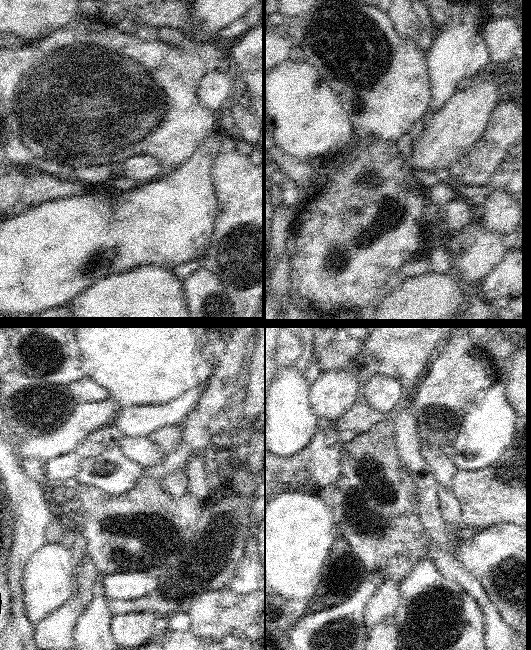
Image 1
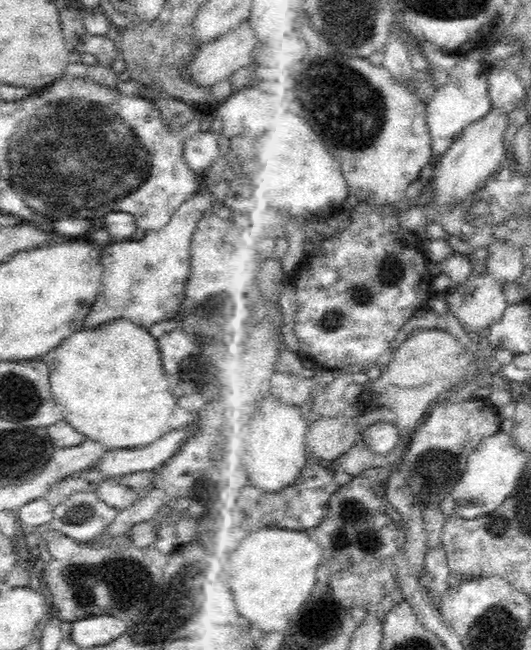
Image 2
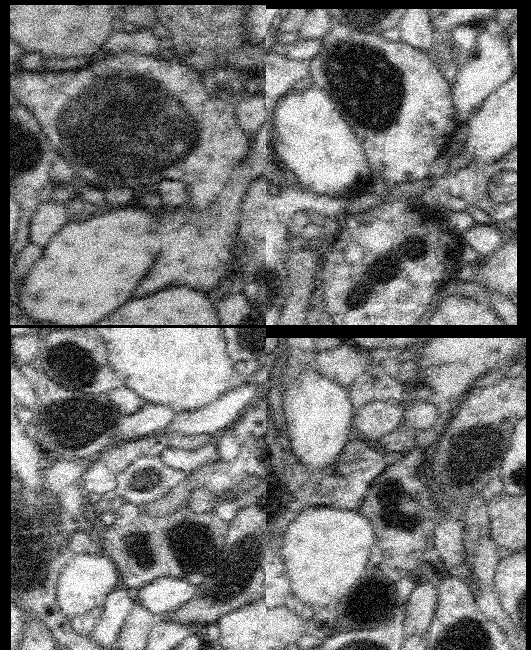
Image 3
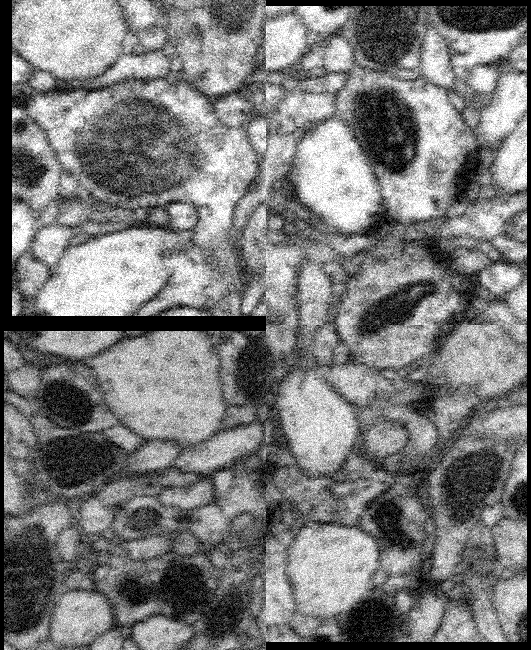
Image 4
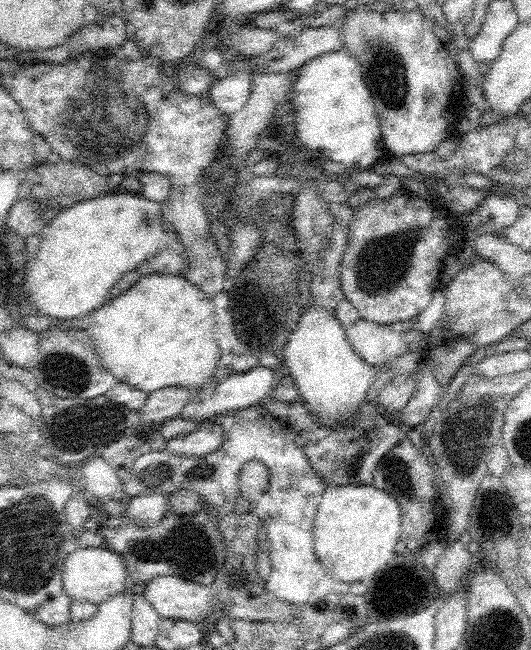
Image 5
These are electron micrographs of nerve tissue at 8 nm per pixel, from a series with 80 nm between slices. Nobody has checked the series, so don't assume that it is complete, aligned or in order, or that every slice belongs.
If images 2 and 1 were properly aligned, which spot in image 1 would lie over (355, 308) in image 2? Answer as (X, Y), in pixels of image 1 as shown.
(351, 251)

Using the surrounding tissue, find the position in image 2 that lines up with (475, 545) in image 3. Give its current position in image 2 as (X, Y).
(427, 568)

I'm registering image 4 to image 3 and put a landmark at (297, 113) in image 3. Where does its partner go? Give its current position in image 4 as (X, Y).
(315, 150)

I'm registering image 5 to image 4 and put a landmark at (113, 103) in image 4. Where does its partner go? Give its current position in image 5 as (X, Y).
(79, 73)

